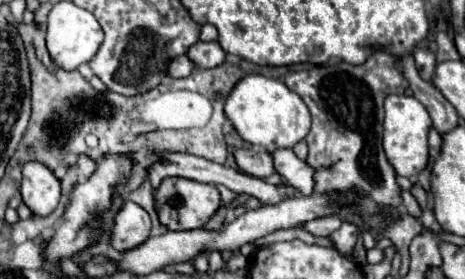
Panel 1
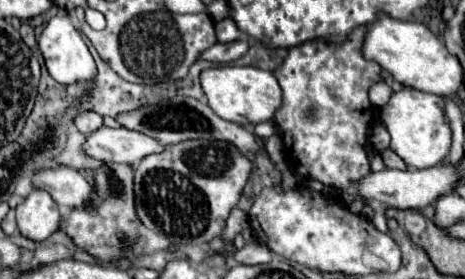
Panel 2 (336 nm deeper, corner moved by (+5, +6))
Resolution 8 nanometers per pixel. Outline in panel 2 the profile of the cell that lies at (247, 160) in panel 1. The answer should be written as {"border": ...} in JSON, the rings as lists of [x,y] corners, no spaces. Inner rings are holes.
{"border":[[[99,127],[97,131],[89,133],[83,143],[83,153],[87,157],[99,159],[99,161],[117,161],[117,163],[129,163],[137,165],[143,157],[151,153],[159,153],[163,147],[143,133],[135,133],[129,129],[111,129],[111,127]]]}

